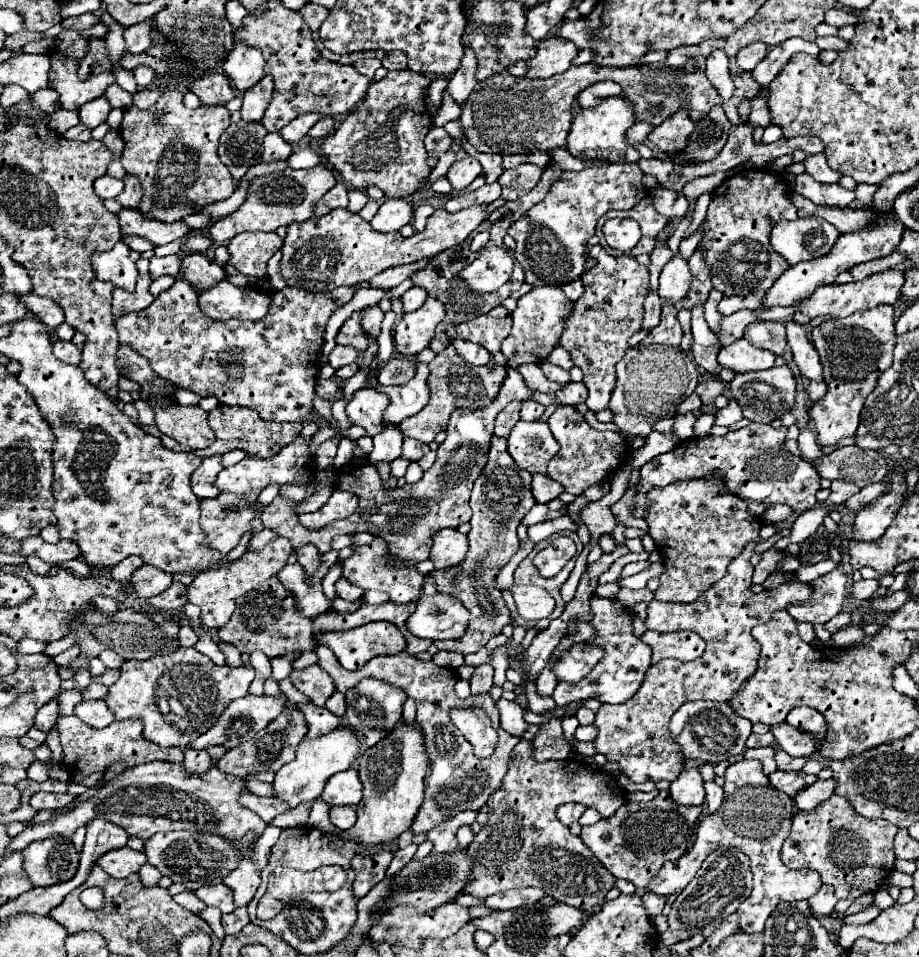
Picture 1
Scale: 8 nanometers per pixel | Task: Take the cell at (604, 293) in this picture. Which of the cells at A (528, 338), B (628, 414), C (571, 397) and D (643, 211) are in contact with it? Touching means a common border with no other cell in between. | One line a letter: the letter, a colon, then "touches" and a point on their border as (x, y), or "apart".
A: touches (563, 323)
B: touches (616, 378)
C: touches (586, 391)
D: touches (610, 254)

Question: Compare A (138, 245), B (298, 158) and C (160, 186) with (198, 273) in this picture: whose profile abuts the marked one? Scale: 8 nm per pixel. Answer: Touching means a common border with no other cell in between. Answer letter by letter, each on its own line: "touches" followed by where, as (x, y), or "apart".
A: apart
B: apart
C: apart

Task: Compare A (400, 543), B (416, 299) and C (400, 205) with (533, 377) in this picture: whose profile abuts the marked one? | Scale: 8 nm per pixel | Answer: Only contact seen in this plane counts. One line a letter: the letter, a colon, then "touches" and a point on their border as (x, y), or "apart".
A: touches (523, 379)
B: apart
C: apart

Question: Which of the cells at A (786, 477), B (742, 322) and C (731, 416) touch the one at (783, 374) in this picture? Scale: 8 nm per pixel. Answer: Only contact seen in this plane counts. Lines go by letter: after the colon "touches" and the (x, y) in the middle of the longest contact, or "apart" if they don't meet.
A: touches (760, 422)
B: apart
C: touches (739, 406)

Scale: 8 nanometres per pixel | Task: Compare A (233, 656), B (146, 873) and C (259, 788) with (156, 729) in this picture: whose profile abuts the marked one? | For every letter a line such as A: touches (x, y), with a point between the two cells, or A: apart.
A: touches (234, 667)
B: apart
C: apart

